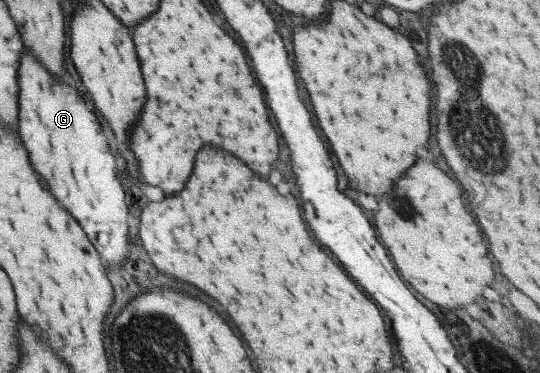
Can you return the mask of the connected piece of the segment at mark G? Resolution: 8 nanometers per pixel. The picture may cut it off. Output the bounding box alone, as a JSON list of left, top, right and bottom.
[17,49,127,267]

